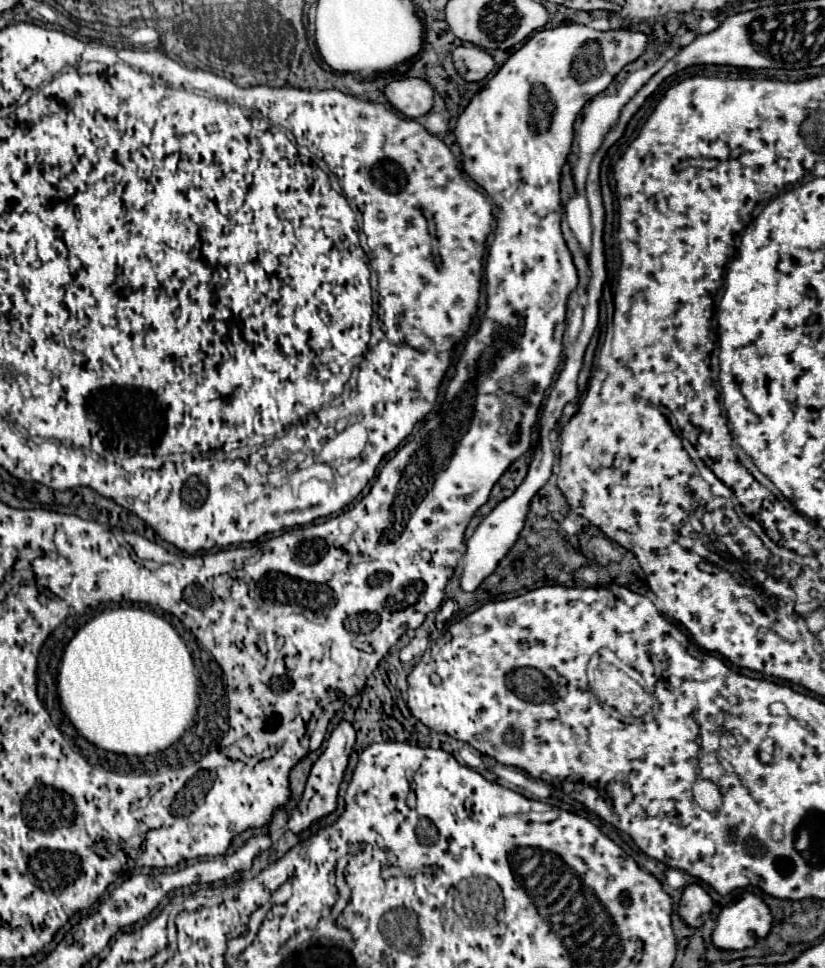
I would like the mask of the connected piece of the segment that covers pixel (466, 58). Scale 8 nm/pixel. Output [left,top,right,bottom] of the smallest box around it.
[452,46,496,82]

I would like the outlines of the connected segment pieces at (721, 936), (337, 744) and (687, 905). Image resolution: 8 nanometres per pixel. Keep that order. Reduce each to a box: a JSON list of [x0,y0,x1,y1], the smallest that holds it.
[[712,892,772,950],[288,722,356,834],[678,884,712,928]]

